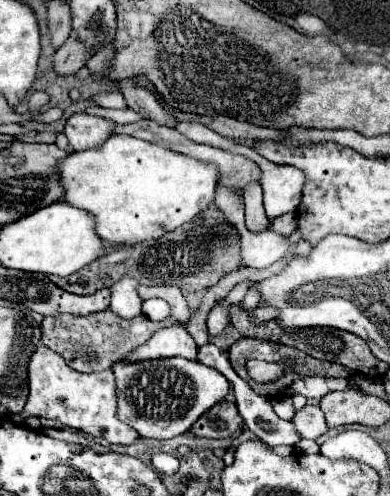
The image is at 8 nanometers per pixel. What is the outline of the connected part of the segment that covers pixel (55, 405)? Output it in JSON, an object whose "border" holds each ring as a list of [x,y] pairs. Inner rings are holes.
{"border":[[[38,346],[34,354],[30,356],[28,364],[28,402],[26,402],[26,414],[36,418],[50,418],[58,420],[64,426],[82,430],[90,436],[106,438],[110,444],[118,446],[130,446],[138,440],[138,432],[130,428],[126,422],[118,420],[116,416],[116,382],[112,368],[96,372],[96,374],[80,374],[72,370],[62,356],[52,352],[46,346]]]}

